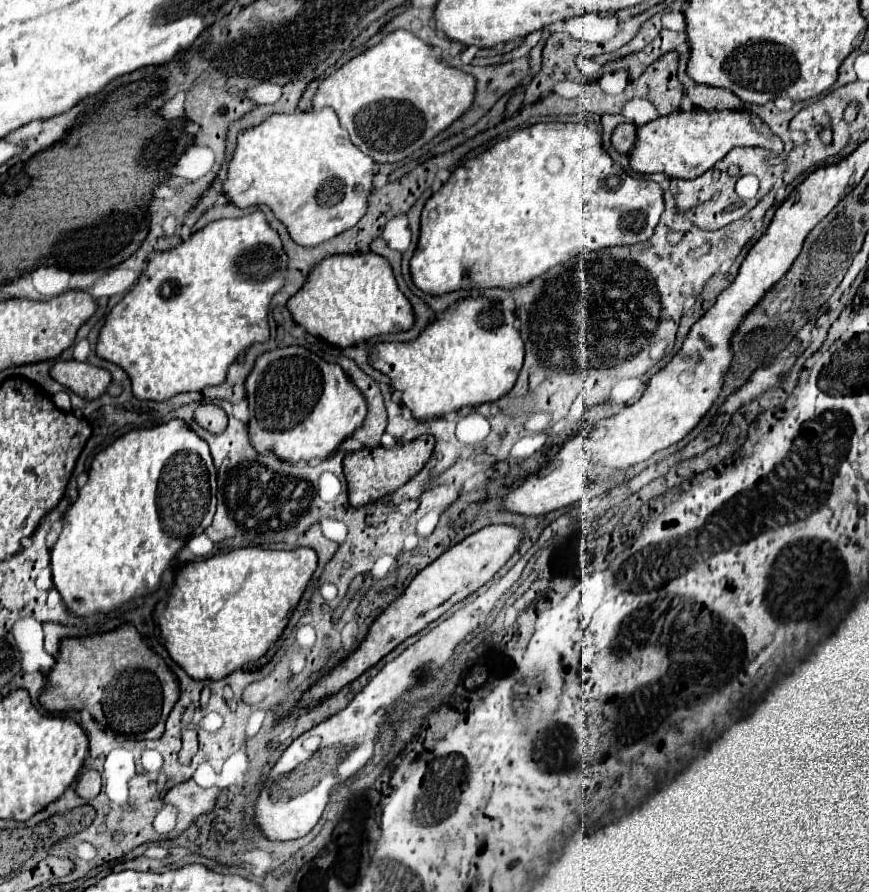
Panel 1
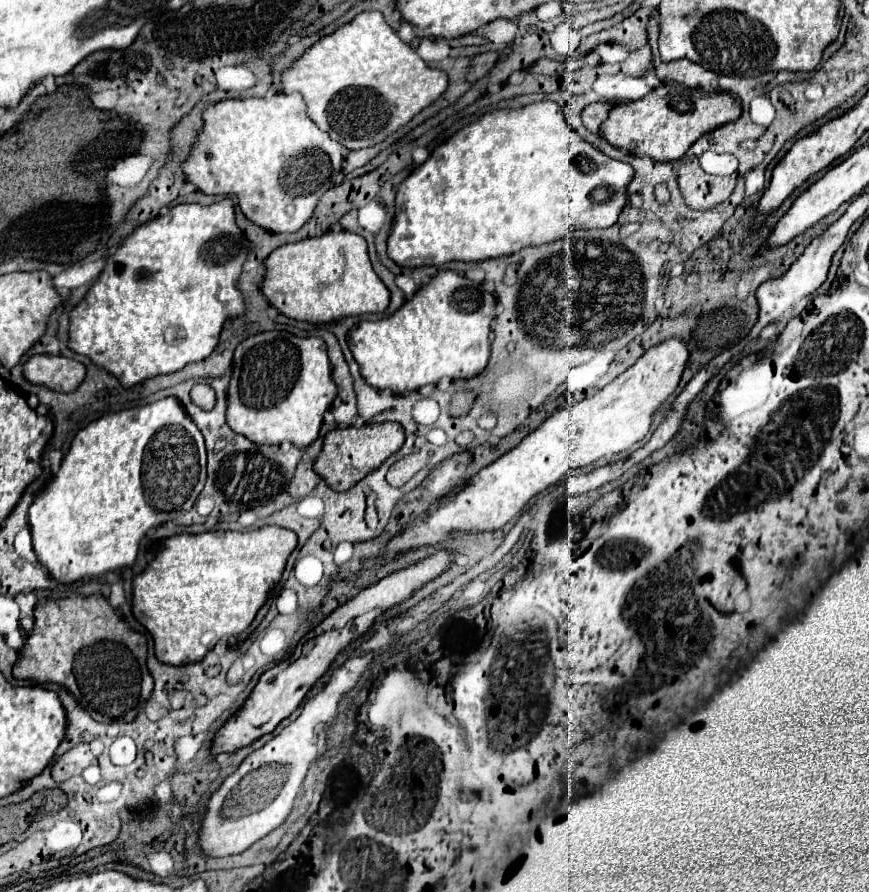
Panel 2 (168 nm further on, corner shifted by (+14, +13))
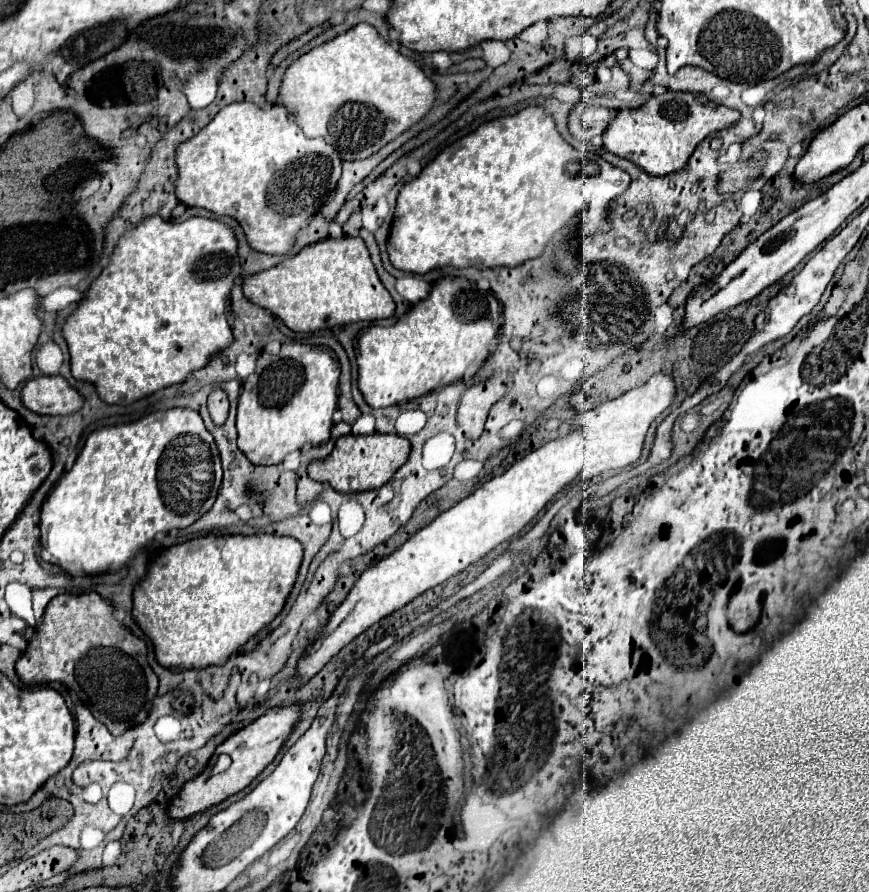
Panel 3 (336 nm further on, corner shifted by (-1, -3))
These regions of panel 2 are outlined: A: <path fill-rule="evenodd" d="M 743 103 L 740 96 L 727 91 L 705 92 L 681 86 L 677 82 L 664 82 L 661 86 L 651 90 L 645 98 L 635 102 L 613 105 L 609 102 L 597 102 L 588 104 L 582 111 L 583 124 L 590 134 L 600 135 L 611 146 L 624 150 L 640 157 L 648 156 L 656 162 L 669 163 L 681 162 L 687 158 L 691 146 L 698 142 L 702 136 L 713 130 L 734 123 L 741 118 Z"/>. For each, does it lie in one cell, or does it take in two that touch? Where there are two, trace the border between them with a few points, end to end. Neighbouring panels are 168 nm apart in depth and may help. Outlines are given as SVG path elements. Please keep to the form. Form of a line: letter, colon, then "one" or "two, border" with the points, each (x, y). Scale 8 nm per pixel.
A: two, border (614, 105), (600, 126), (600, 134)

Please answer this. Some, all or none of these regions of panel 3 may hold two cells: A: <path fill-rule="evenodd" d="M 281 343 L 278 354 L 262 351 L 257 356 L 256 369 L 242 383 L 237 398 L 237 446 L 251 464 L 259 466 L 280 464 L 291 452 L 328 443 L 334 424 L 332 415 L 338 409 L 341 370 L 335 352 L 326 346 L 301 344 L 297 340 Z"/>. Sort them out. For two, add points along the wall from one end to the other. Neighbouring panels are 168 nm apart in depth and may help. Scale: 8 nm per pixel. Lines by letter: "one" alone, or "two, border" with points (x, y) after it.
A: one

